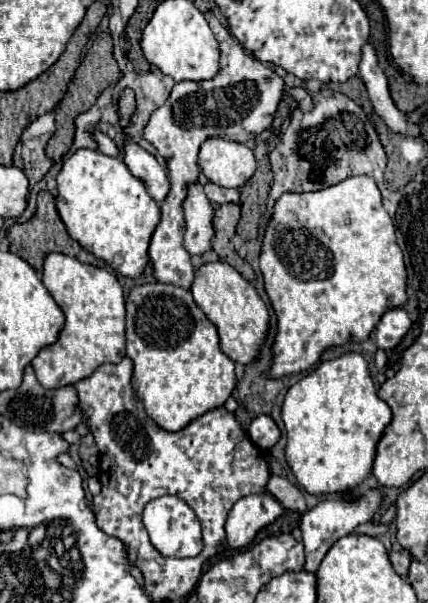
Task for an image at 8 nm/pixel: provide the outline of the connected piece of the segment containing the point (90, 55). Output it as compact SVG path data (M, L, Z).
M108 33L96 35L92 47L86 51L86 55L84 55L80 67L76 69L76 75L74 75L74 79L70 81L64 99L62 99L62 101L58 103L58 107L54 109L54 115L56 115L56 119L54 119L54 121L56 121L56 135L52 135L50 141L46 143L46 155L48 155L52 161L54 161L54 159L60 161L60 159L70 151L72 139L74 139L74 117L80 115L82 111L88 111L88 109L94 105L94 101L96 101L96 97L100 95L100 91L104 91L108 85L116 83L120 77L122 77L122 73L120 73L120 69L118 69L118 65L116 65L116 59L114 59L114 55L112 55L112 39L110 39L110 35L108 35Z

